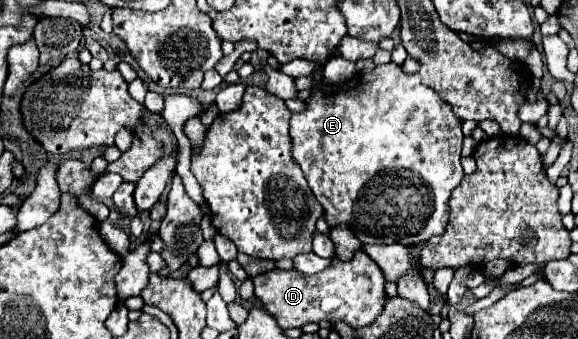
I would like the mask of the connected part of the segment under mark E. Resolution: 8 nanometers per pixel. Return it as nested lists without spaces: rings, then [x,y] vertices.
[[[388,62],[384,66],[376,66],[372,72],[368,74],[358,74],[348,82],[340,82],[340,84],[322,84],[322,70],[314,70],[312,78],[316,80],[310,98],[306,100],[306,108],[304,112],[292,114],[290,118],[290,138],[292,138],[292,158],[296,160],[296,164],[302,168],[308,186],[312,190],[312,194],[316,196],[316,200],[320,202],[320,206],[324,208],[324,218],[328,222],[328,226],[338,226],[338,224],[346,224],[356,238],[362,244],[404,244],[404,246],[416,246],[426,242],[432,236],[438,236],[446,230],[446,222],[448,222],[448,198],[452,194],[452,190],[460,184],[460,178],[464,176],[462,172],[462,164],[460,164],[460,152],[462,152],[462,120],[458,120],[452,114],[452,106],[448,106],[448,102],[444,102],[442,98],[438,98],[438,94],[424,86],[420,82],[420,74],[406,74],[402,70],[402,66]]]

